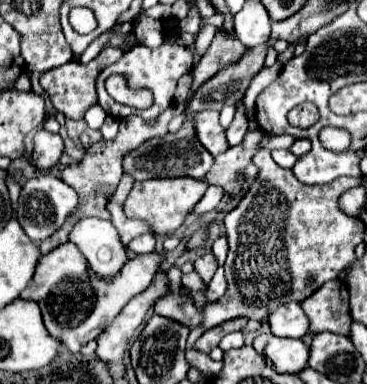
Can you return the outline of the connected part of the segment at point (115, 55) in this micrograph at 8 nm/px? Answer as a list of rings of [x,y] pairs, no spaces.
[[[105,47],[93,61],[89,61],[87,65],[79,63],[79,61],[69,61],[65,63],[63,67],[55,67],[47,73],[41,75],[41,87],[49,93],[55,109],[59,113],[63,113],[65,117],[69,119],[83,119],[85,111],[97,103],[97,91],[95,91],[95,81],[97,81],[97,75],[111,63],[119,61],[123,55],[123,49],[121,47]]]

